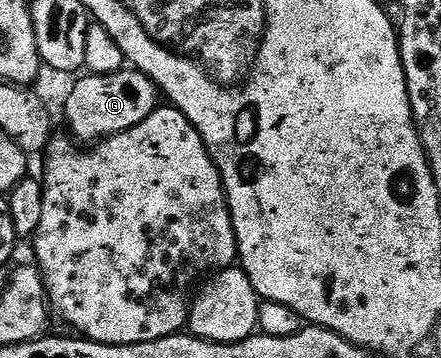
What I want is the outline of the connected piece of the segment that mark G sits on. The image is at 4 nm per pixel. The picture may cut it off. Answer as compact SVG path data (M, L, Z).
M123 68L111 74L87 73L85 77L77 79L79 82L71 88L66 98L66 122L71 130L69 133L79 143L94 144L112 134L136 128L136 124L148 120L148 116L159 109L159 88L141 70Z

